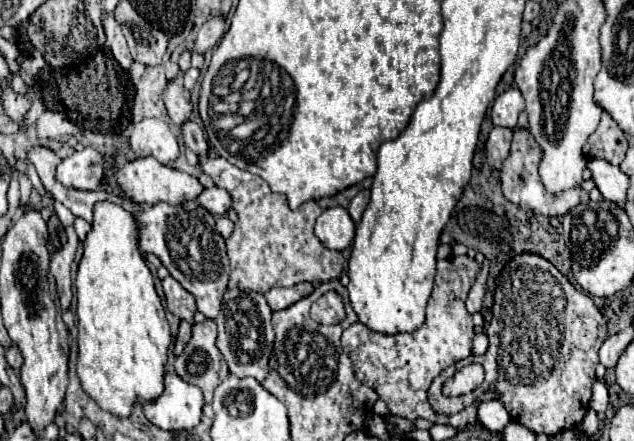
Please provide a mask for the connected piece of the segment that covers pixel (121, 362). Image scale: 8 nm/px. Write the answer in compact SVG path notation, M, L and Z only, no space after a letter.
M114 202L94 204L92 228L84 238L84 254L76 272L78 298L78 376L82 388L100 404L100 408L130 416L134 402L154 400L164 390L164 364L170 346L170 328L164 306L154 288L154 278L138 248L138 224L134 216Z

